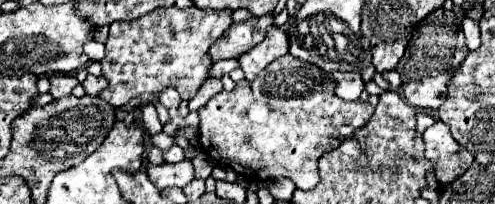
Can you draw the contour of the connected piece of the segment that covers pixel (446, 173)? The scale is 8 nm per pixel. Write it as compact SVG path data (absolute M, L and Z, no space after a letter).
M436 121L432 127L424 131L424 145L426 145L426 159L434 163L436 179L442 185L458 179L474 161L474 157L454 141L448 131L448 125Z

